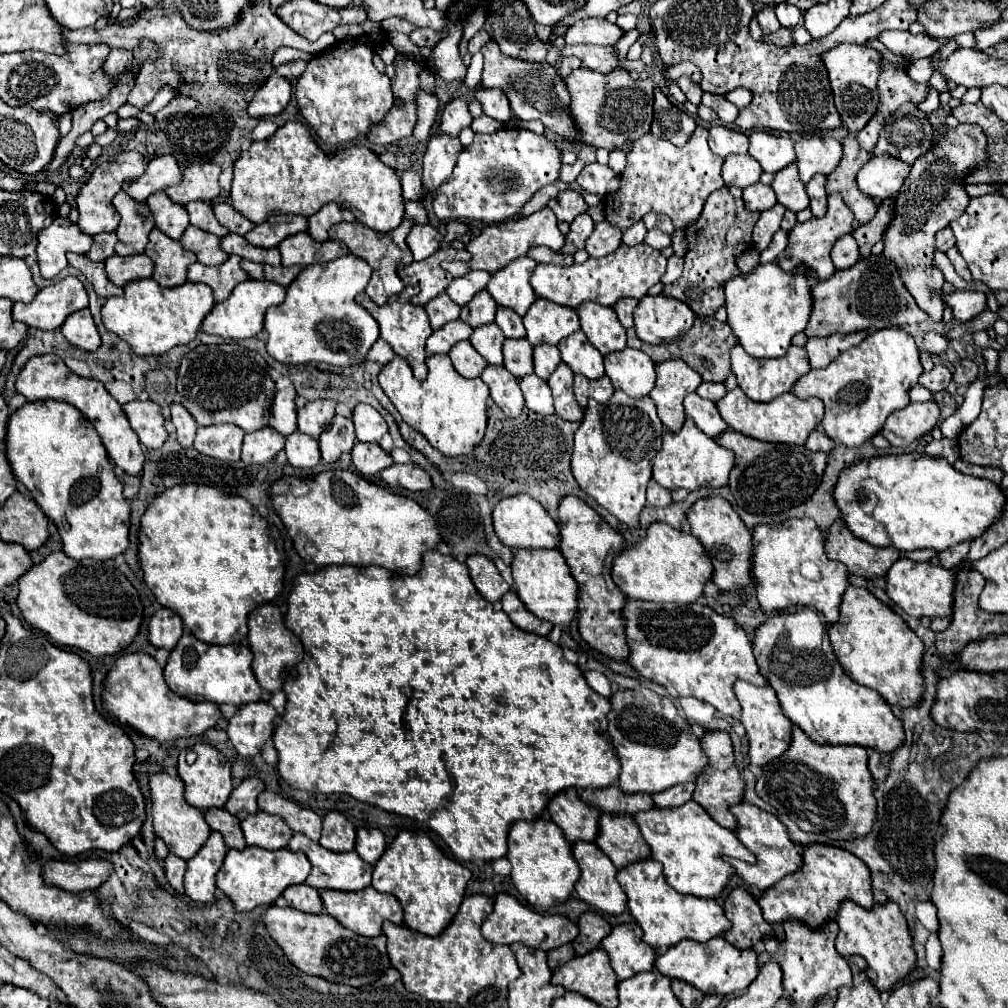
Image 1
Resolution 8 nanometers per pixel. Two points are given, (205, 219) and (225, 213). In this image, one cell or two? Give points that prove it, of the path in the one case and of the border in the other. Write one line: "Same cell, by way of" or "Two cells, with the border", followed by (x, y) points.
Two cells, with the border (214, 205), (213, 212), (216, 216), (216, 219), (220, 222), (220, 225), (226, 227), (226, 229), (228, 229), (229, 232)

